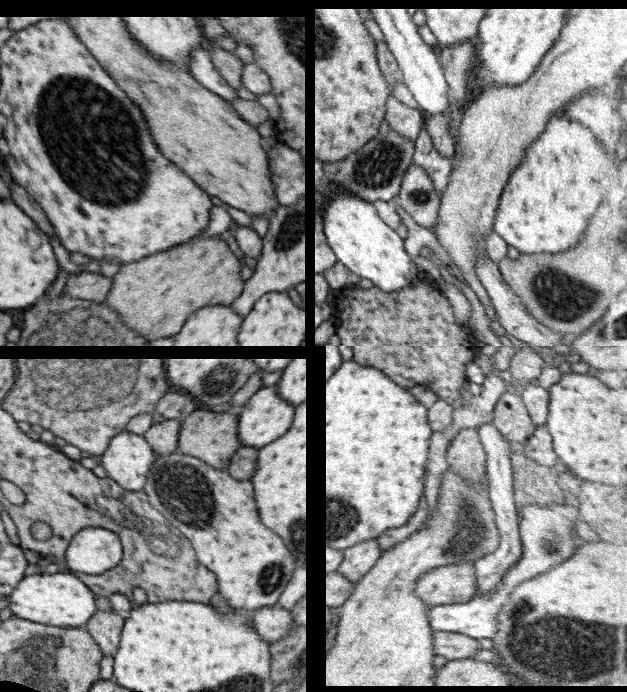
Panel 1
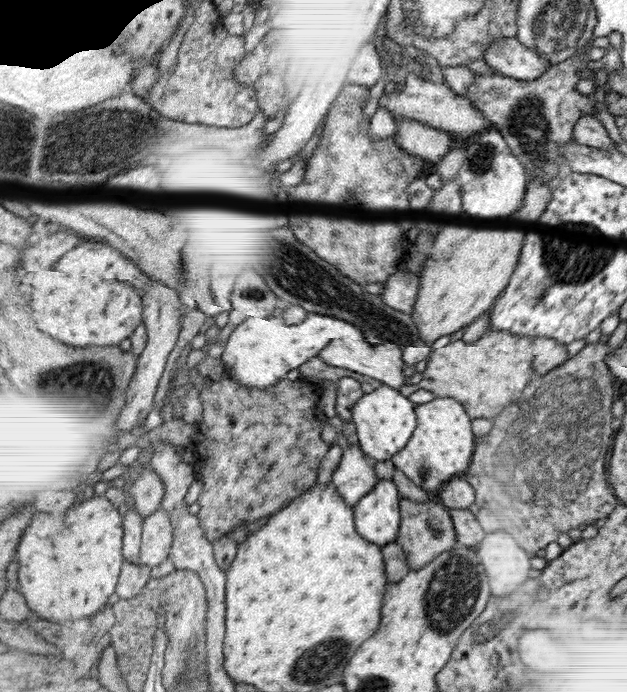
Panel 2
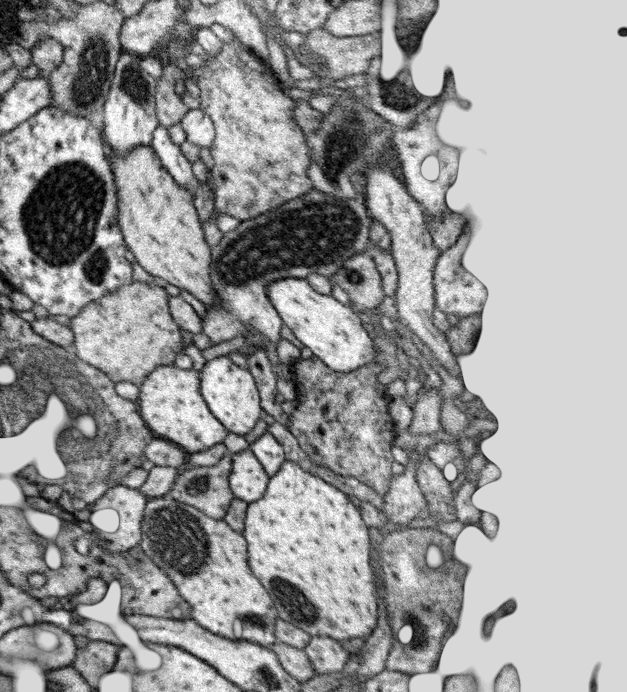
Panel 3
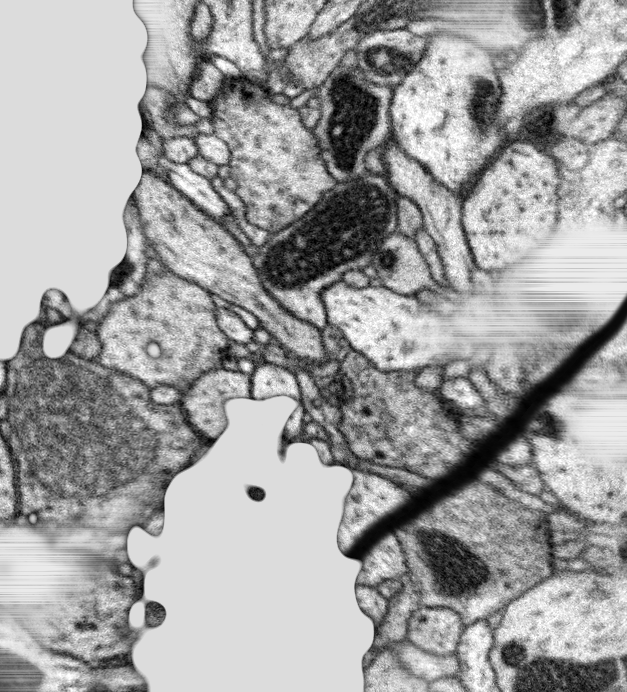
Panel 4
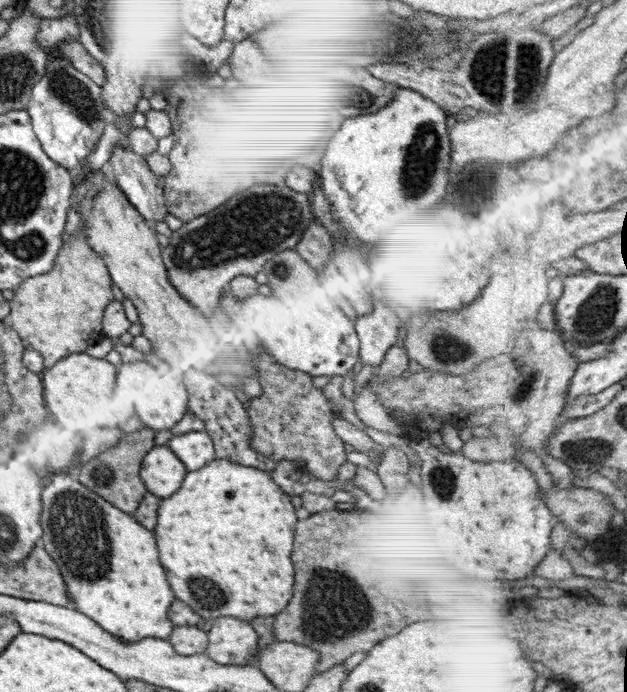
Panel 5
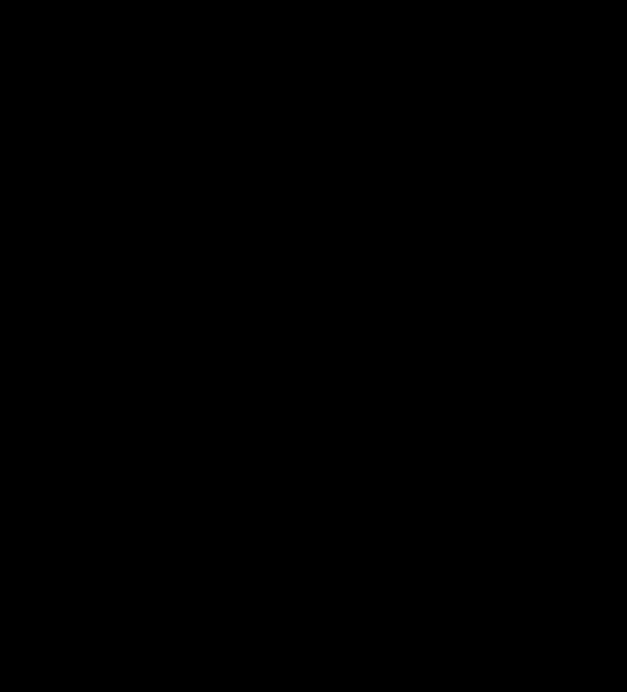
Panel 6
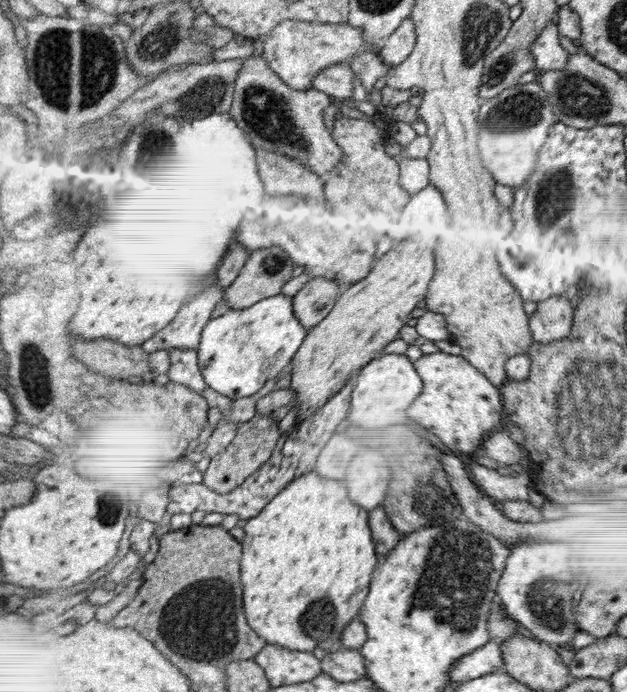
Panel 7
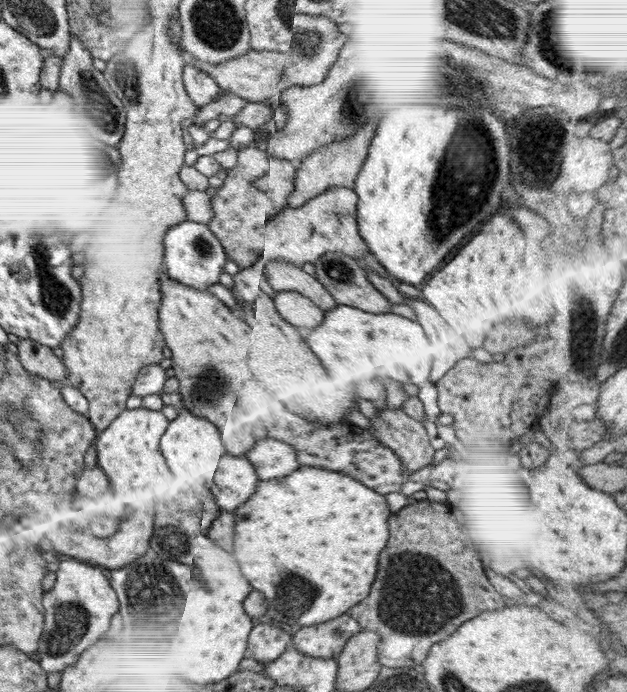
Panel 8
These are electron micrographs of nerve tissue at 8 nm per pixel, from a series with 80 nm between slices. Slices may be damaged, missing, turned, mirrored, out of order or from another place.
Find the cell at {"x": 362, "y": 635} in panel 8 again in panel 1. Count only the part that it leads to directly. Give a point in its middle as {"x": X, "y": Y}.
{"x": 451, "y": 585}

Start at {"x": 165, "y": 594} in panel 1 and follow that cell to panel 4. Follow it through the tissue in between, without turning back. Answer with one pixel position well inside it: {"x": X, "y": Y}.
{"x": 72, "y": 605}

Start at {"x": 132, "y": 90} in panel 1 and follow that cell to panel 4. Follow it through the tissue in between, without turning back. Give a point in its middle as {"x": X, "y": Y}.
{"x": 193, "y": 246}

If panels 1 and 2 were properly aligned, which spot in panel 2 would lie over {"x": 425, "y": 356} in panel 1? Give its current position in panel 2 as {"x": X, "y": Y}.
{"x": 243, "y": 472}

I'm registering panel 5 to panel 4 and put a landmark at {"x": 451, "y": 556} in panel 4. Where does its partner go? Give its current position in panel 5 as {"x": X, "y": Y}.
{"x": 337, "y": 597}

